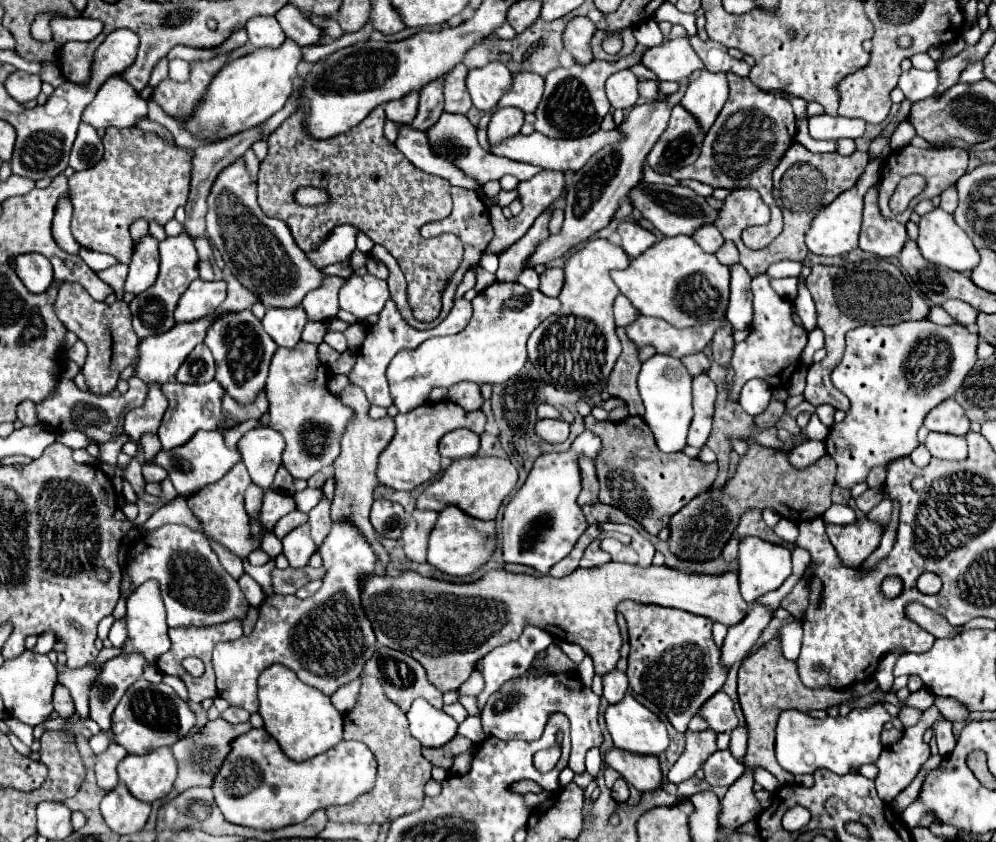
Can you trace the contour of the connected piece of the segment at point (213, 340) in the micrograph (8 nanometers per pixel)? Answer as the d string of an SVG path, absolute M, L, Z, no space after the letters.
M251 310L225 312L213 320L203 342L209 346L215 358L215 380L219 380L219 384L223 384L223 390L229 396L235 396L241 406L251 406L255 402L255 396L259 396L259 392L265 388L269 362L277 350L277 344L265 334L261 320Z

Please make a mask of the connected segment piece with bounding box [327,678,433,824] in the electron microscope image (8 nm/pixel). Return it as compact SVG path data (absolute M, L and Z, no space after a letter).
M363 678L357 706L345 714L345 740L359 740L369 746L377 760L377 782L371 792L345 806L327 808L331 822L361 822L361 824L385 824L403 814L415 812L423 806L425 784L431 778L431 762L423 758L421 744L407 728L405 712L385 698L379 680Z

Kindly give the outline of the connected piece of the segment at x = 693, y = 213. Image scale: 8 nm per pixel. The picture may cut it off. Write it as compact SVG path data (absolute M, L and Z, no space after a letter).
M639 182L635 188L631 188L627 198L633 204L633 208L639 210L643 218L647 218L665 236L679 236L679 234L691 236L695 228L709 224L717 218L717 210L709 208L703 196L697 196L693 190L683 188L683 186Z

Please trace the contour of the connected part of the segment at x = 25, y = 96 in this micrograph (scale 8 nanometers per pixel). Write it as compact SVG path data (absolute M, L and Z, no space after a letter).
M13 72L5 80L5 90L13 100L25 104L29 100L35 100L37 94L41 92L41 78L37 74Z

